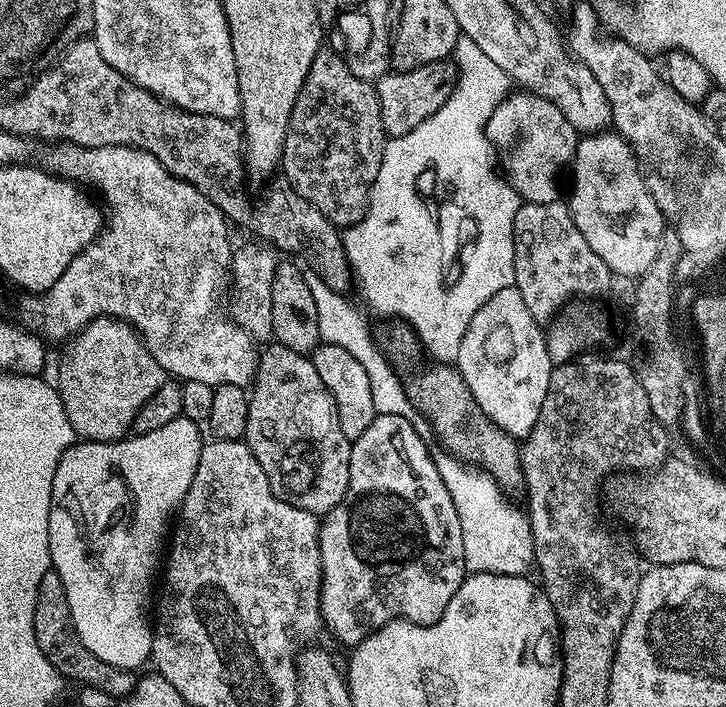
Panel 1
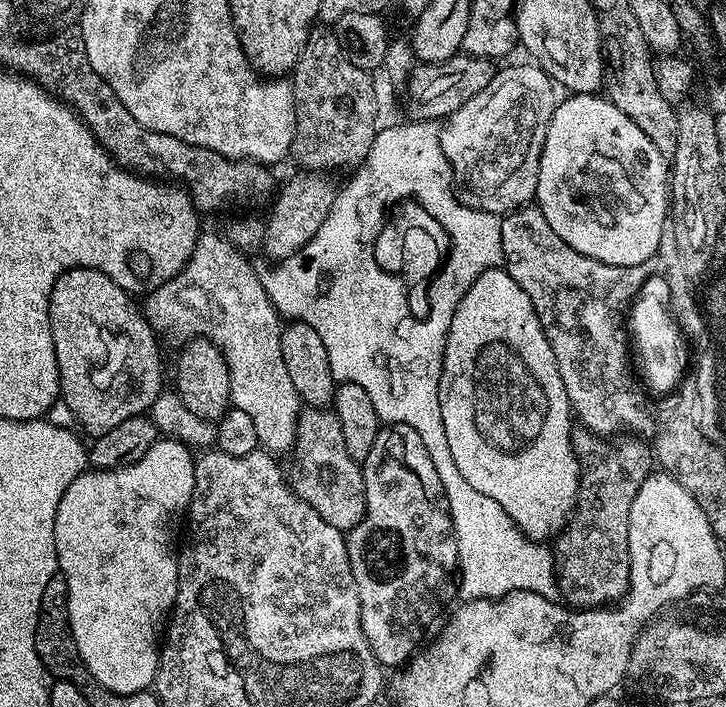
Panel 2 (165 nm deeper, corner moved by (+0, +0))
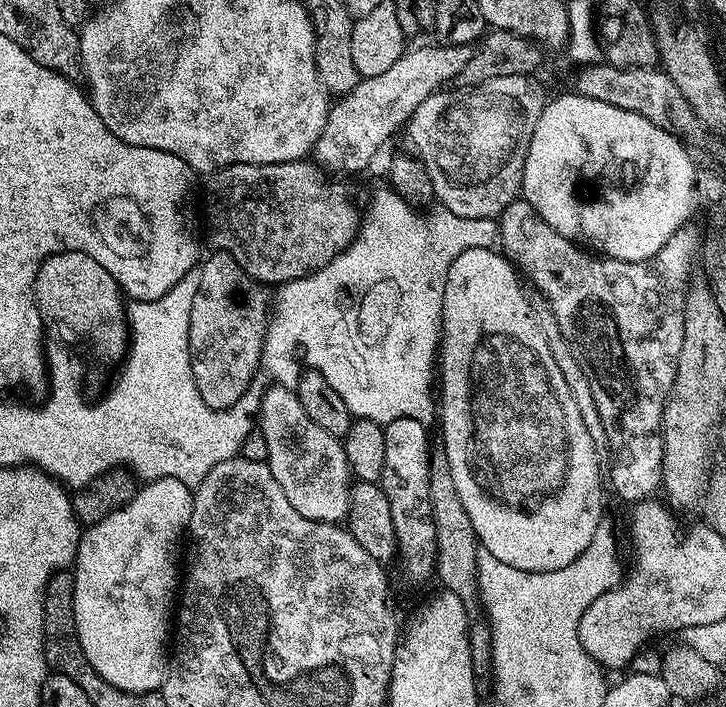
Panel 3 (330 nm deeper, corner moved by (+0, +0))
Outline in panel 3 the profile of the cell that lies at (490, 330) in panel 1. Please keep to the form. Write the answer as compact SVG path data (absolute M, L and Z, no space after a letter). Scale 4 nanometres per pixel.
M492 248L466 250L454 258L448 277L444 280L440 306L442 339L438 349L438 420L440 418L440 432L444 435L442 447L450 462L450 474L454 474L454 486L458 489L458 498L462 498L462 506L466 506L466 514L470 514L470 526L474 526L479 547L494 554L498 562L514 566L514 570L553 572L572 567L586 546L590 546L594 530L598 530L598 522L605 519L604 492L600 489L601 461L597 457L594 442L590 442L590 434L586 434L586 425L566 386L566 378L562 378L550 355L550 346L546 346L546 334L540 329L540 320L532 313L532 304L524 297L516 275L517 269L507 255Z

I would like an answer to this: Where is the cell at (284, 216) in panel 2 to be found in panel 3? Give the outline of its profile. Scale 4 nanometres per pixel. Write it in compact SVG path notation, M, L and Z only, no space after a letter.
M439 42L424 44L421 48L409 47L402 54L402 58L398 58L398 62L394 62L394 66L390 66L390 70L360 79L350 91L343 93L337 99L340 100L337 104L335 101L329 107L326 126L322 130L314 149L315 163L332 174L360 172L363 168L370 167L372 159L379 154L380 147L399 128L401 131L407 125L408 120L414 114L414 110L418 110L418 106L422 106L422 102L426 102L426 98L430 98L445 86L451 85L448 84L451 80L455 81L460 77L466 62L470 62L473 51L473 45L470 44L442 44Z

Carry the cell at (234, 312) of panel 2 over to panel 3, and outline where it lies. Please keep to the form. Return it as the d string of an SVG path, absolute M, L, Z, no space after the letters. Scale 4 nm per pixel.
M273 383L262 392L258 413L258 430L266 438L266 454L274 482L282 486L282 494L302 518L327 524L340 524L348 515L354 477L346 460L346 450L337 437L326 434L302 410L302 402L291 388Z

